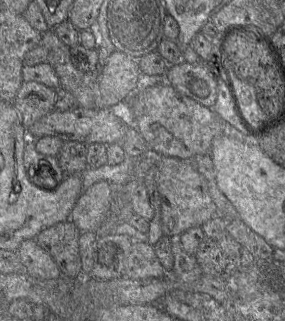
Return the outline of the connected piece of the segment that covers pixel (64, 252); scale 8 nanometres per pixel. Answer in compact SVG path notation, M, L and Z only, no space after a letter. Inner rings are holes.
M70 220L56 223L43 229L35 241L57 264L61 275L68 279L80 278L83 274L79 253L81 231Z

